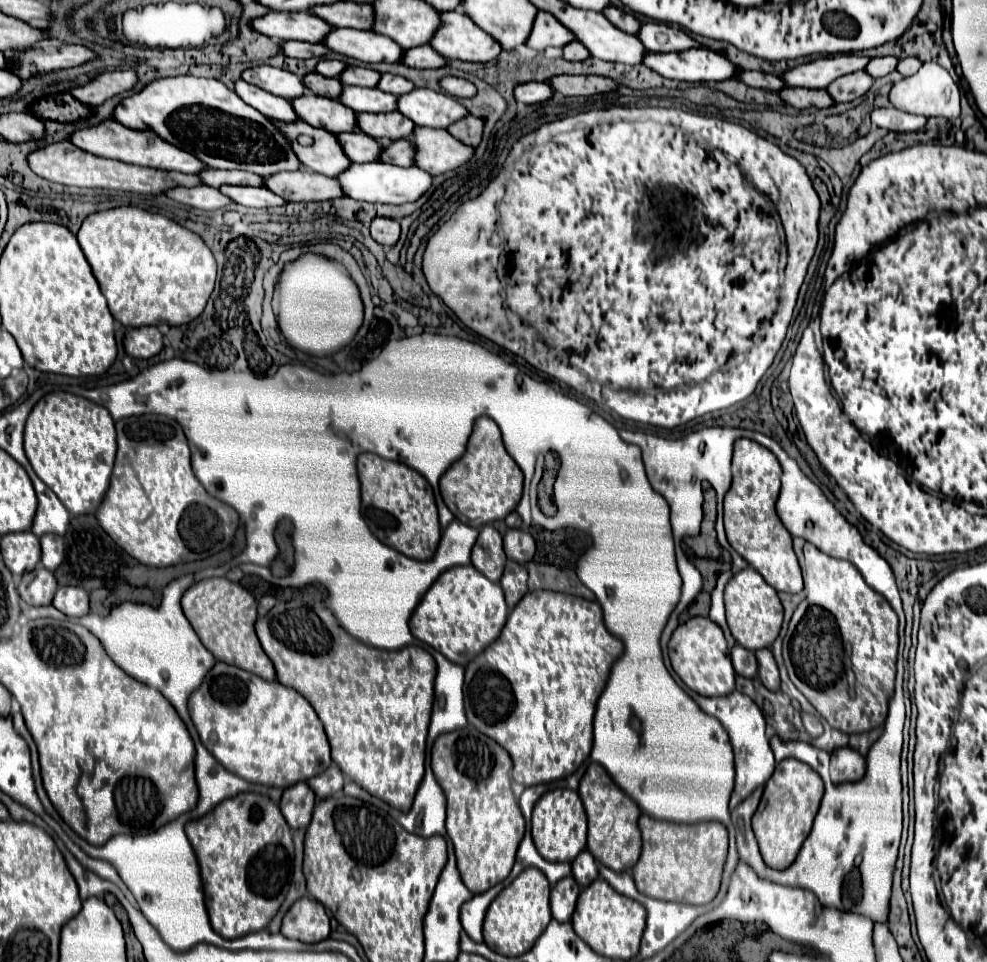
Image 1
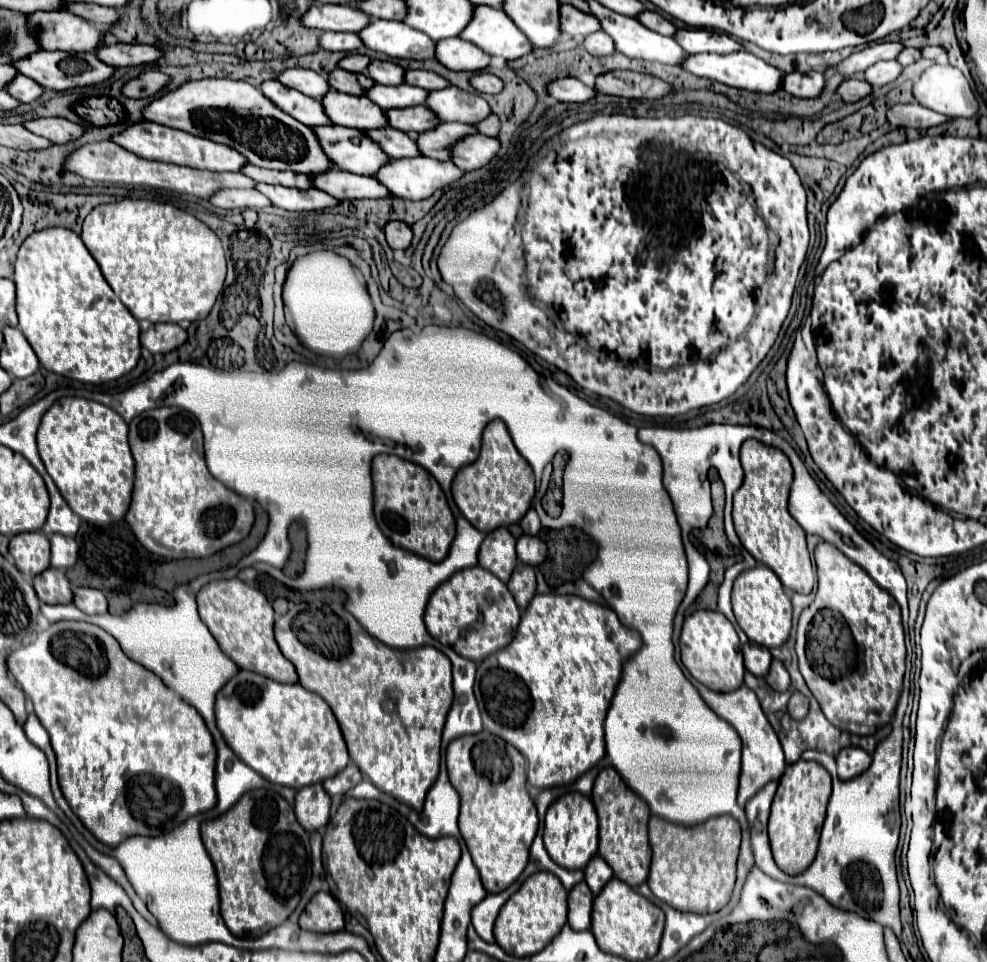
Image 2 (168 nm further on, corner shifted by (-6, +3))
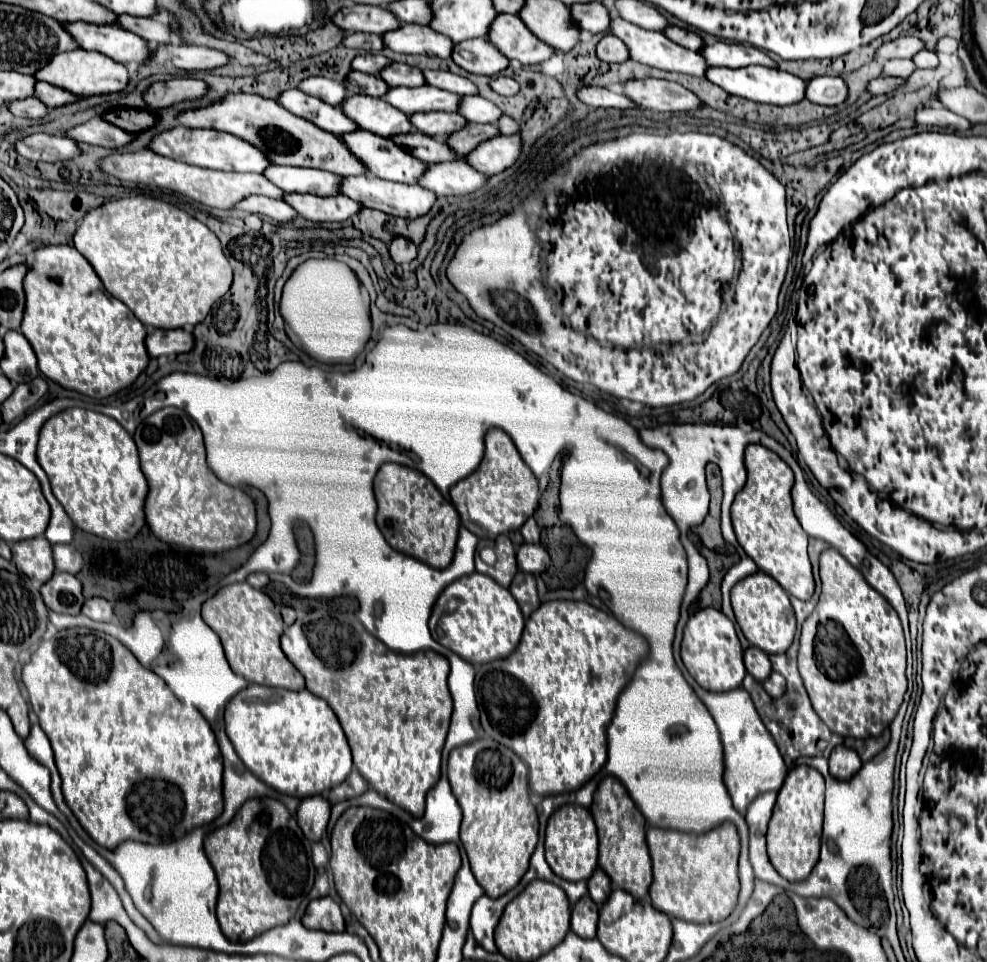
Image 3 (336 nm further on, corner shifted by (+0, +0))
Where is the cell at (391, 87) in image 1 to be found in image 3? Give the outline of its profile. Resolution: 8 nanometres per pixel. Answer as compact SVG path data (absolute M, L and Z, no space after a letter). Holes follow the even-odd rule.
M423 71L423 73L425 73L427 83L433 85L433 87L453 91L453 93L459 93L459 95L477 95L479 93L475 83L471 83L467 77L447 73L447 71Z

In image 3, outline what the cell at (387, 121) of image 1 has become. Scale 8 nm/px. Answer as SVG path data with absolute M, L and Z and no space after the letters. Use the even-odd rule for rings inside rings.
M415 113L411 115L411 123L415 129L431 137L447 139L447 135L459 131L459 127L465 127L467 119L459 117L457 113Z

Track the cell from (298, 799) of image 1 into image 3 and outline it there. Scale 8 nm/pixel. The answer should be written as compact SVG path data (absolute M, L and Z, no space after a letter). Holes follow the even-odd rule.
M305 797L297 809L297 821L307 839L319 841L327 829L331 815L331 803L327 803L325 797Z

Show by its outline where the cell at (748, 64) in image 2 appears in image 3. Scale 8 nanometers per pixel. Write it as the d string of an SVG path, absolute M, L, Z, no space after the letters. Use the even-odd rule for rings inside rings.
M711 67L707 71L707 79L715 85L719 85L721 89L725 89L731 95L755 101L755 103L767 103L767 105L791 105L791 103L799 103L805 97L807 91L807 83L791 73L779 71L779 69L767 69L767 67L741 67L741 69L729 69L729 67Z

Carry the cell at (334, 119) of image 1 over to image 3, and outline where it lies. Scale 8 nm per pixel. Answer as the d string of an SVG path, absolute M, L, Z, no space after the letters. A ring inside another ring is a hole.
M353 95L345 99L343 111L357 121L361 129L367 129L371 133L393 137L401 133L411 131L409 115L399 111L397 107L391 107L385 99L367 97L367 95Z

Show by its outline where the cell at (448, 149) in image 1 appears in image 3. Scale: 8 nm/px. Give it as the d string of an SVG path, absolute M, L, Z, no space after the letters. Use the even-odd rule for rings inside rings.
M499 135L489 141L483 141L475 151L467 155L467 161L487 175L495 175L499 171L505 171L507 167L515 165L515 159L519 159L523 151L523 139L521 135Z

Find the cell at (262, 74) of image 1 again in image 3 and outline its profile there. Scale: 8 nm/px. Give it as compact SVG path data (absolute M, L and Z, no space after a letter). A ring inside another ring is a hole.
M309 77L303 83L299 83L299 89L313 95L313 97L323 99L329 105L341 105L343 99L349 97L343 83L337 83L327 77Z

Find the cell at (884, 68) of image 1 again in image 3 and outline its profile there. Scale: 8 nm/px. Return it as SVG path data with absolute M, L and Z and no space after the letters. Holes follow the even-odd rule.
M921 51L921 53L917 53L913 57L913 61L915 61L915 65L919 69L935 69L935 67L939 67L939 59L937 59L937 55L933 51Z

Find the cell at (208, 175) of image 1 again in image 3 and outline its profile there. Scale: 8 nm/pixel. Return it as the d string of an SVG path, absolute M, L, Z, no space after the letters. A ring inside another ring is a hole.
M271 165L265 171L265 177L281 187L287 193L311 193L319 197L335 197L339 195L339 183L343 177L321 171L321 169L307 169L307 167L285 167L285 165Z

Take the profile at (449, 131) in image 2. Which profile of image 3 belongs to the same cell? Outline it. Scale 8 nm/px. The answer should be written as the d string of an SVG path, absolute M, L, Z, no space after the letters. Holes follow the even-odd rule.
M469 123L465 129L449 135L447 145L451 145L451 149L455 149L459 155L469 155L479 143L499 135L499 127L495 125L479 125L479 123Z

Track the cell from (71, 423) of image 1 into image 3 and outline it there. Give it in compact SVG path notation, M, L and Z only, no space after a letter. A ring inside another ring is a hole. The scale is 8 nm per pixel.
M65 409L53 415L41 429L37 459L51 481L53 495L79 529L109 541L131 541L145 527L145 497L149 485L141 471L133 437L113 417L87 409Z

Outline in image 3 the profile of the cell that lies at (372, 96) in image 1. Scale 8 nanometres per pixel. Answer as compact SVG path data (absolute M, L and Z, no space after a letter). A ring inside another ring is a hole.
M423 85L415 89L395 87L385 95L385 99L407 115L413 115L421 111L459 111L459 103L463 97L431 85Z

